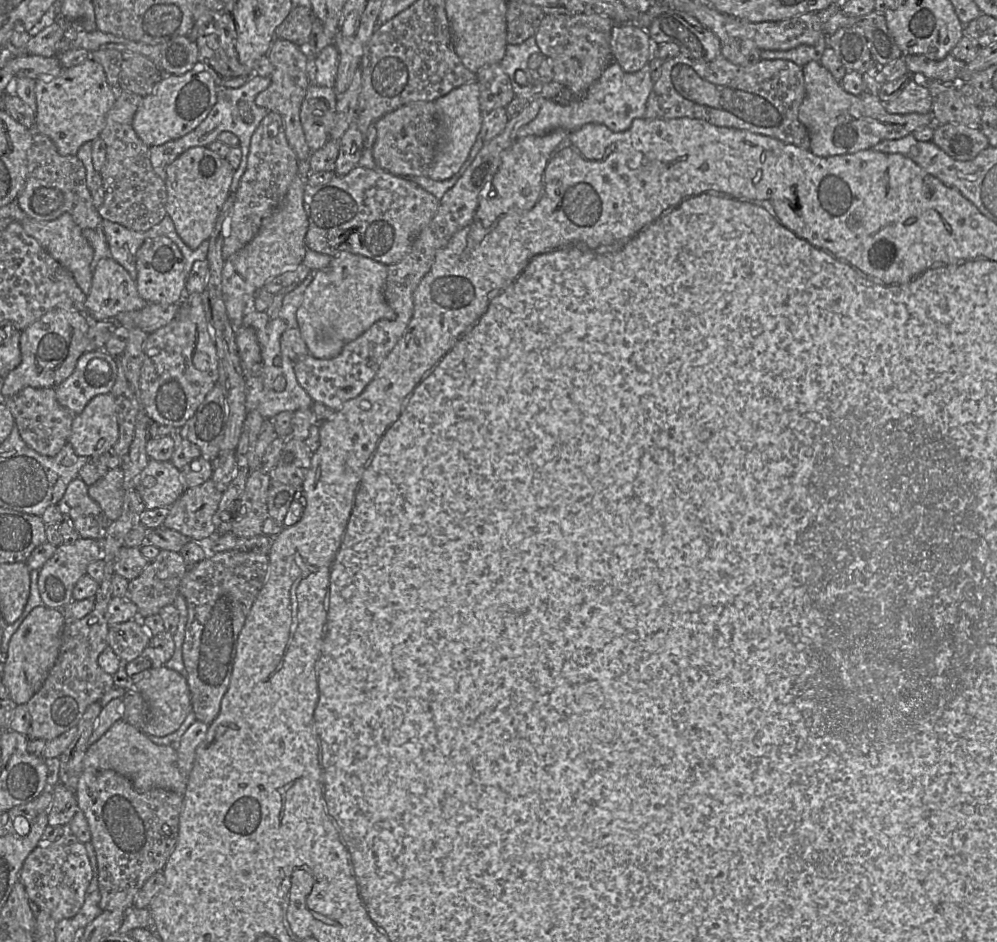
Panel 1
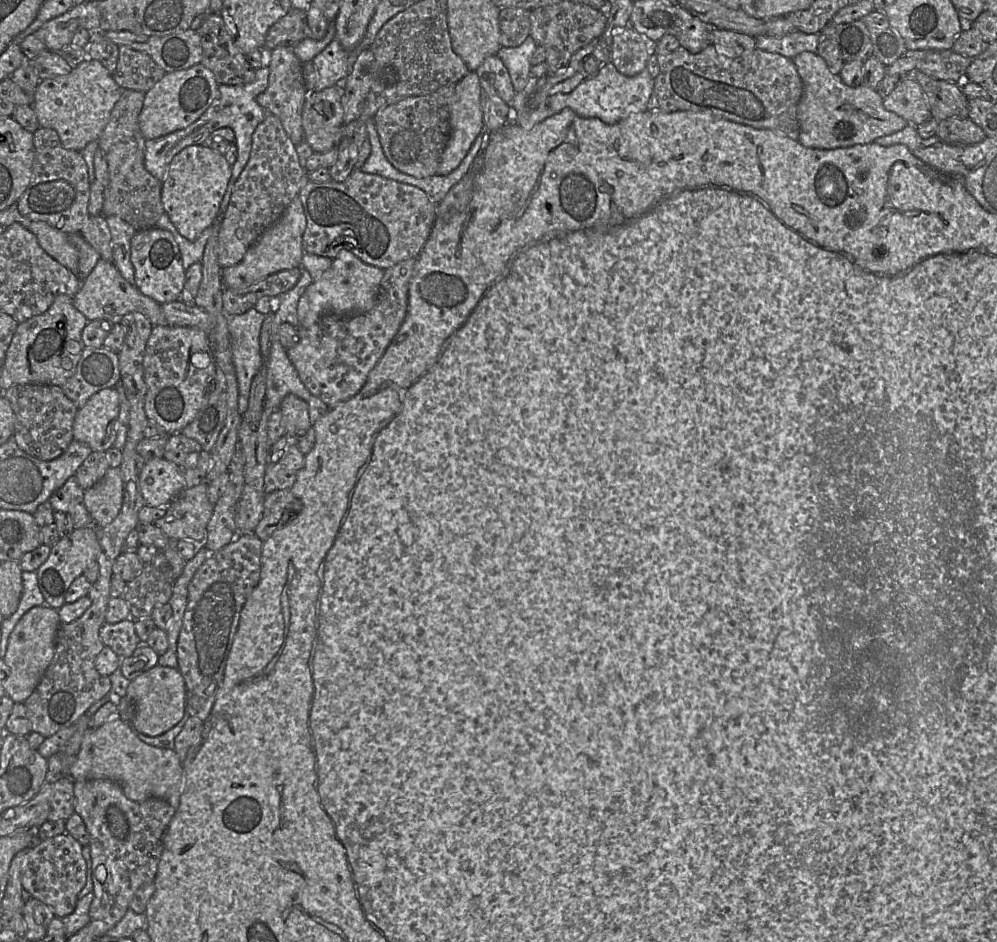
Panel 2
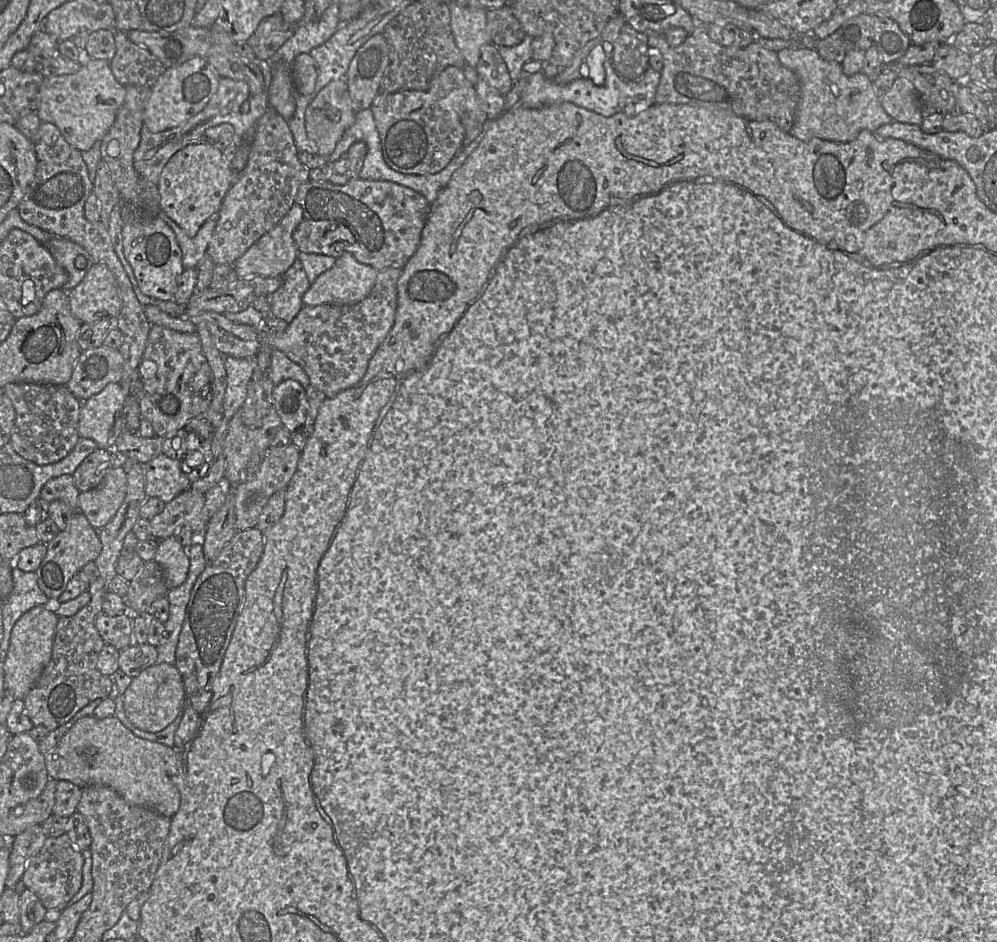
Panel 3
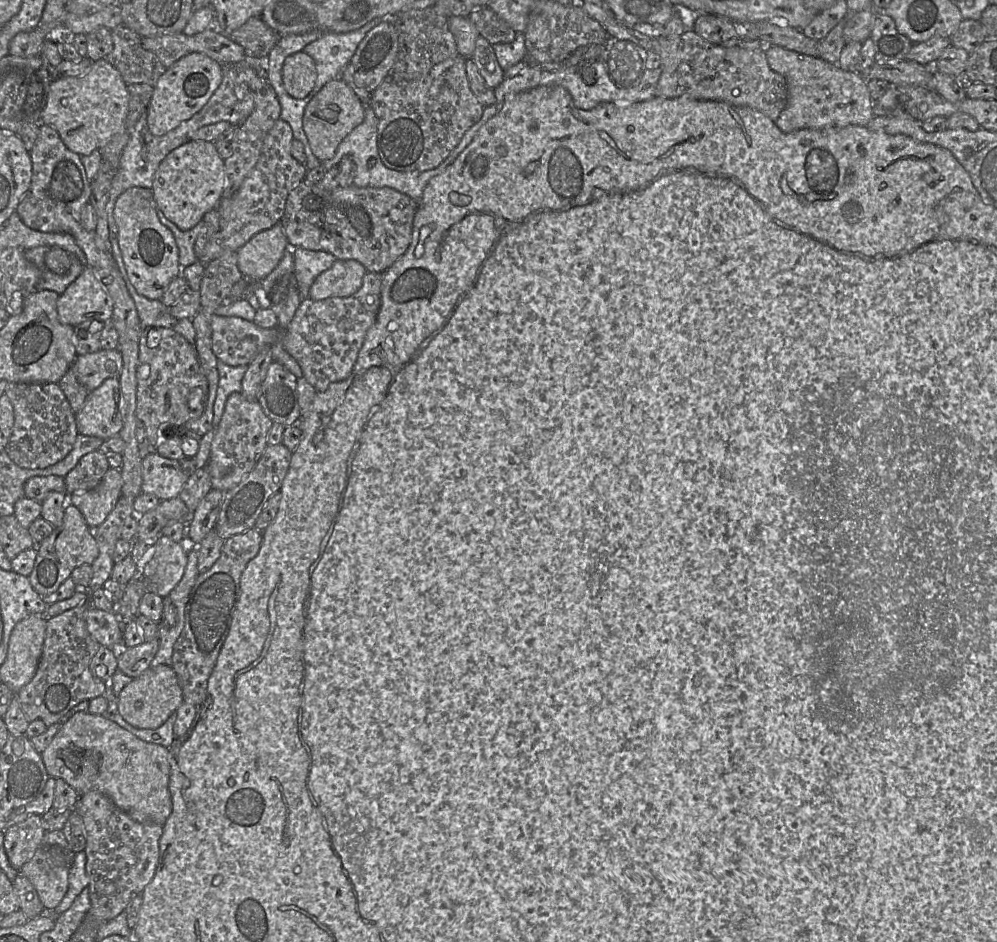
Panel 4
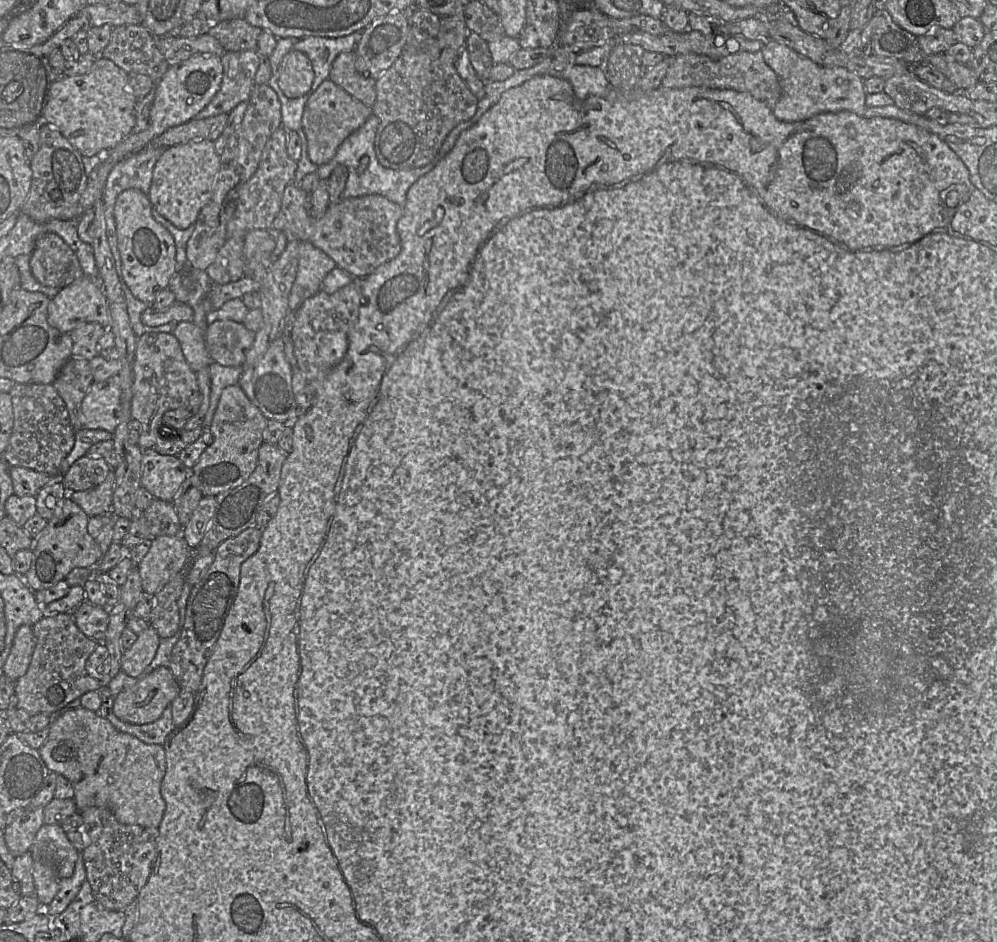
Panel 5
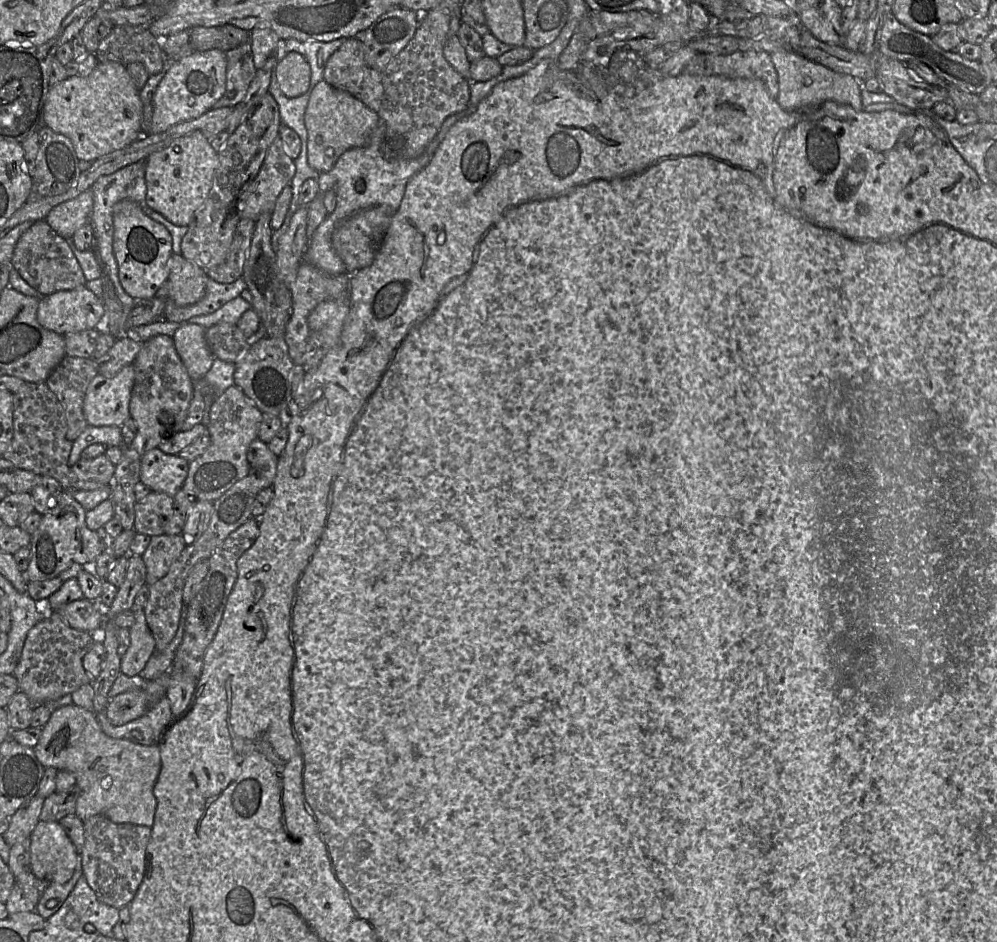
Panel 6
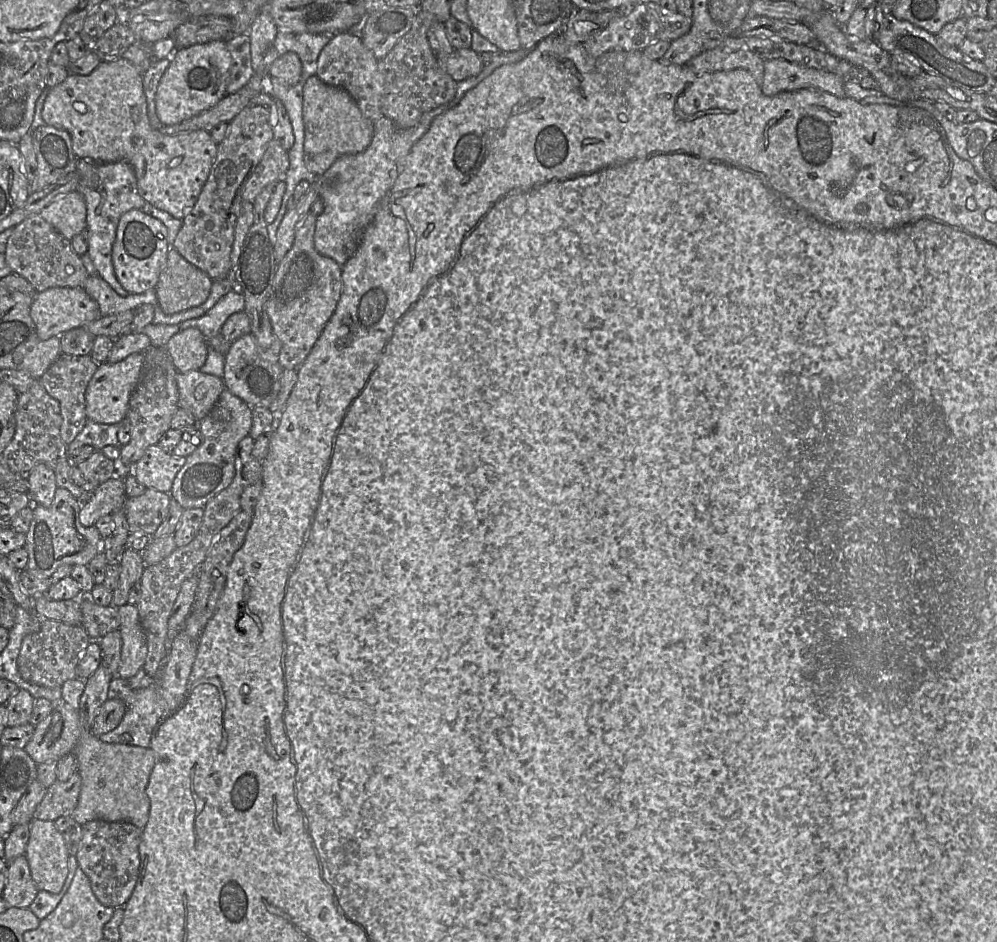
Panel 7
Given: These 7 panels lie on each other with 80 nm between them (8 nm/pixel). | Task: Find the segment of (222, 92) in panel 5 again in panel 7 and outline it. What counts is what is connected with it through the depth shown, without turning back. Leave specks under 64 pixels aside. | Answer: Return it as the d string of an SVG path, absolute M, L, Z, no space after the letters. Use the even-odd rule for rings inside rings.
M240 34L227 40L227 48L231 55L231 66L226 94L233 94L247 85L254 74L251 64L250 37Z

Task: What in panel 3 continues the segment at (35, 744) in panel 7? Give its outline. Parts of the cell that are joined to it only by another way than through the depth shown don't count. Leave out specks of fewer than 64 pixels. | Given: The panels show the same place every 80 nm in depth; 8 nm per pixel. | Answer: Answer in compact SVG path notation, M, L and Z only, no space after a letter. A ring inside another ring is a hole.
M90 715L76 721L57 746L45 755L45 765L51 779L66 780L80 788L107 786L129 804L154 810L169 818L175 815L180 806L180 793L175 785L175 776L181 769L178 750L135 736L115 716L99 719Z

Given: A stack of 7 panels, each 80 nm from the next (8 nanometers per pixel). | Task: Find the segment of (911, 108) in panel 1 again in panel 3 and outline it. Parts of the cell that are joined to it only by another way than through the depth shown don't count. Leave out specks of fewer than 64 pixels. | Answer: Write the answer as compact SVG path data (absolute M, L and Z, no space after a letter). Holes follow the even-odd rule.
M898 77L894 81L880 101L886 113L894 121L920 126L926 115L915 86L903 77Z

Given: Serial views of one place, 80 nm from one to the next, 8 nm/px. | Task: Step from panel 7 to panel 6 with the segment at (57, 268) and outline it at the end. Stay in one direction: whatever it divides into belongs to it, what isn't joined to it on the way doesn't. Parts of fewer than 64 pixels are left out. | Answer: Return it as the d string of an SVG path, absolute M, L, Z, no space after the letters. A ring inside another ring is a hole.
M43 219L33 222L20 236L10 263L20 276L42 296L60 290L73 290L86 284L83 270L70 242L57 234Z

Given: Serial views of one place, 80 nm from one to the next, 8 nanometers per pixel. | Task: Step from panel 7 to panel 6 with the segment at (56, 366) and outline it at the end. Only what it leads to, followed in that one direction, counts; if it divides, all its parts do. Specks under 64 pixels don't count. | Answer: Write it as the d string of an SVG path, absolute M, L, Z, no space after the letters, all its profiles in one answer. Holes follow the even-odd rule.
M65 355L45 381L64 409L66 438L72 442L88 425L83 402L86 389L97 374L98 367L93 358Z

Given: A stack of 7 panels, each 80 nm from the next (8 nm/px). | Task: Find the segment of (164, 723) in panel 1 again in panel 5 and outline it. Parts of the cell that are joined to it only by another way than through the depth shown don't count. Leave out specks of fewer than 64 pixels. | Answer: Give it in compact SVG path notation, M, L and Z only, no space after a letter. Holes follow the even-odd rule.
M158 667L119 692L114 698L113 713L123 722L137 725L152 723L180 690L169 667Z

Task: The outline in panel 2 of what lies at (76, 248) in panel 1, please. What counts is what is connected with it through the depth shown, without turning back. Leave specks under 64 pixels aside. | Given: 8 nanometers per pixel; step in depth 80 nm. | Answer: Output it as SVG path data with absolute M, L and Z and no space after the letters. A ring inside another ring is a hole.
M31 221L27 230L35 235L41 248L50 257L78 276L79 254L69 241L69 234L41 221Z

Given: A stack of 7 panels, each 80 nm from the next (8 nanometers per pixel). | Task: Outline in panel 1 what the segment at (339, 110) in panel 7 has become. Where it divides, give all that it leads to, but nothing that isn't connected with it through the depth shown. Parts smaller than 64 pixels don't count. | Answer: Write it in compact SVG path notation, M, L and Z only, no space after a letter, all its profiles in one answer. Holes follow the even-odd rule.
M310 84L300 110L306 142L312 152L329 140L336 115L338 95L332 87Z

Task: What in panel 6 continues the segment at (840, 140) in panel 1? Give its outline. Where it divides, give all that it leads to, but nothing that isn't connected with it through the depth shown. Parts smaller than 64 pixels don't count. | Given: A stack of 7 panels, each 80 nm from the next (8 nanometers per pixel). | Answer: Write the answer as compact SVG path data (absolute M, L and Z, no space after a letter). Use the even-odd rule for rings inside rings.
M788 49L773 52L770 57L778 75L779 92L776 101L784 110L811 108L826 101L849 105L857 111L864 110L861 97L863 85L854 76L835 72Z

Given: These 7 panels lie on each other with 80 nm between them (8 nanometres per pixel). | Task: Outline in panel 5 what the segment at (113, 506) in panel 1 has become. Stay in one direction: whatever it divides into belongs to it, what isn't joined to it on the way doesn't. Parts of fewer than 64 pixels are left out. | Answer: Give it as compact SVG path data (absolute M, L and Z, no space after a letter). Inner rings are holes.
M110 471L100 485L84 491L71 492L70 498L89 516L100 516L112 512L115 472Z

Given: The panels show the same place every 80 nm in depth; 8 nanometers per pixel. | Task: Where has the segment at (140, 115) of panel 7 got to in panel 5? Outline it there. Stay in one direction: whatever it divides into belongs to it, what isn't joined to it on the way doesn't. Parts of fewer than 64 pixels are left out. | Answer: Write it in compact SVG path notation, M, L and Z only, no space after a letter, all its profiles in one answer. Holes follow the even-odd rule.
M98 56L85 74L53 81L42 113L42 122L59 130L81 156L92 157L113 149L132 133L136 124L137 102L130 90L129 75L113 61ZM190 141L166 148L153 170L149 190L153 208L181 230L195 224L201 209L212 198L220 165L214 141Z

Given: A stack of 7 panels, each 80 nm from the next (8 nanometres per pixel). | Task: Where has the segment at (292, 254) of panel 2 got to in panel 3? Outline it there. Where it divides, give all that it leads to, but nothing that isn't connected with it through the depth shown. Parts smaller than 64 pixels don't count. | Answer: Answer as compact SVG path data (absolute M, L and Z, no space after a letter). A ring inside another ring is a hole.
M294 203L283 219L255 242L233 266L239 279L253 277L271 278L282 276L295 262L299 250L293 240L293 233L303 219L302 207Z

